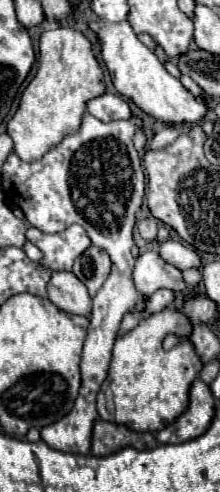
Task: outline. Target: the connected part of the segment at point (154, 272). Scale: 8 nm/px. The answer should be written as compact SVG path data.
M152 250L136 258L134 284L142 296L150 296L160 288L168 288L174 292L182 292L186 288L182 272L174 264L162 260L160 254Z

